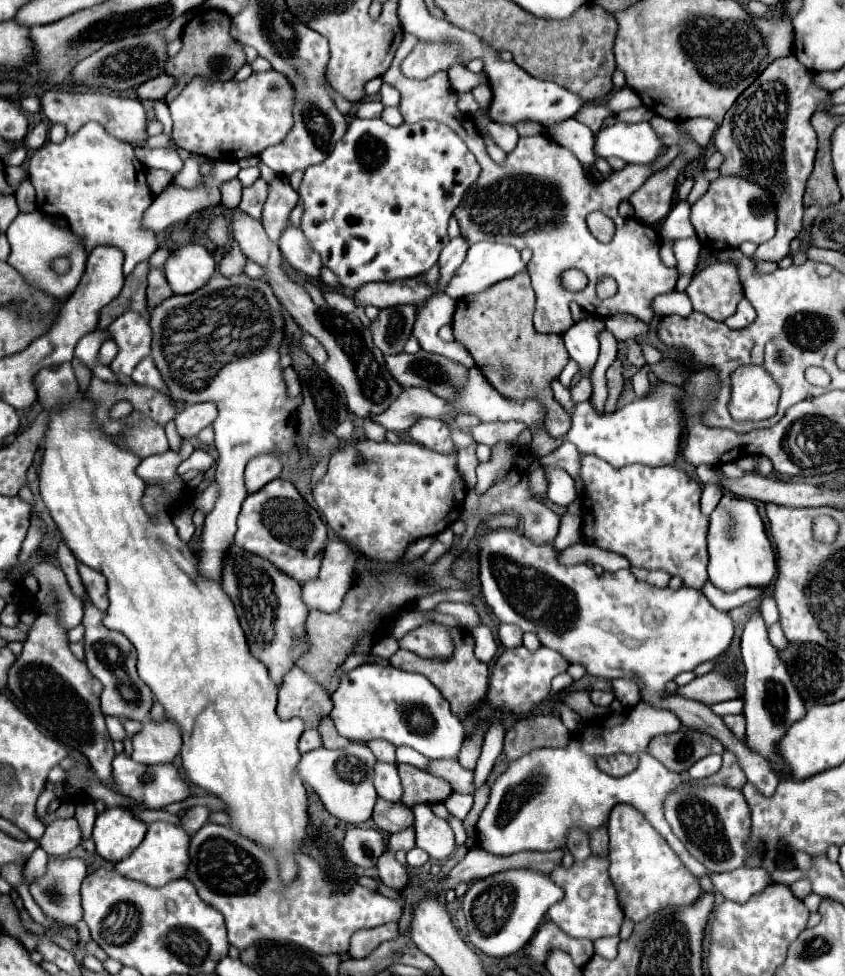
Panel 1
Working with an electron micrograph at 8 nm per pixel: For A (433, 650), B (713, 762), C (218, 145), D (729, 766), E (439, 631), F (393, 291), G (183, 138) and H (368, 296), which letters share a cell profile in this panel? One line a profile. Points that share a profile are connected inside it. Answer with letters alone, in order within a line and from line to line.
A E
B
C G
D
F H

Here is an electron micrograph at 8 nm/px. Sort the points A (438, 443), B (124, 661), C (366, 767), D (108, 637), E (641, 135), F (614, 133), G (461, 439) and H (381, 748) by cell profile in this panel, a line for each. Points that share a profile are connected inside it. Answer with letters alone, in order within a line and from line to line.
A
B D
C
E F
G
H

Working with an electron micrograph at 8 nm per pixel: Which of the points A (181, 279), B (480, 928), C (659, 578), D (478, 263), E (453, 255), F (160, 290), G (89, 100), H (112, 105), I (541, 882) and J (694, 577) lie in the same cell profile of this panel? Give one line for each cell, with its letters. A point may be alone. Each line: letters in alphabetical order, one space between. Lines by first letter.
A
B I
C
D
E
F
G H
J

